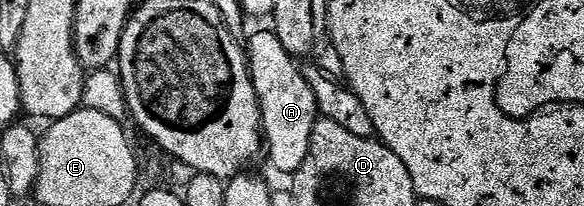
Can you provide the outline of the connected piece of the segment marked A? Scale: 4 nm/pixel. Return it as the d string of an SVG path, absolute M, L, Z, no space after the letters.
M276 31L257 32L247 43L249 76L261 104L263 144L277 172L292 177L303 166L311 146L311 134L319 119L317 99L307 82L302 65L279 42Z

